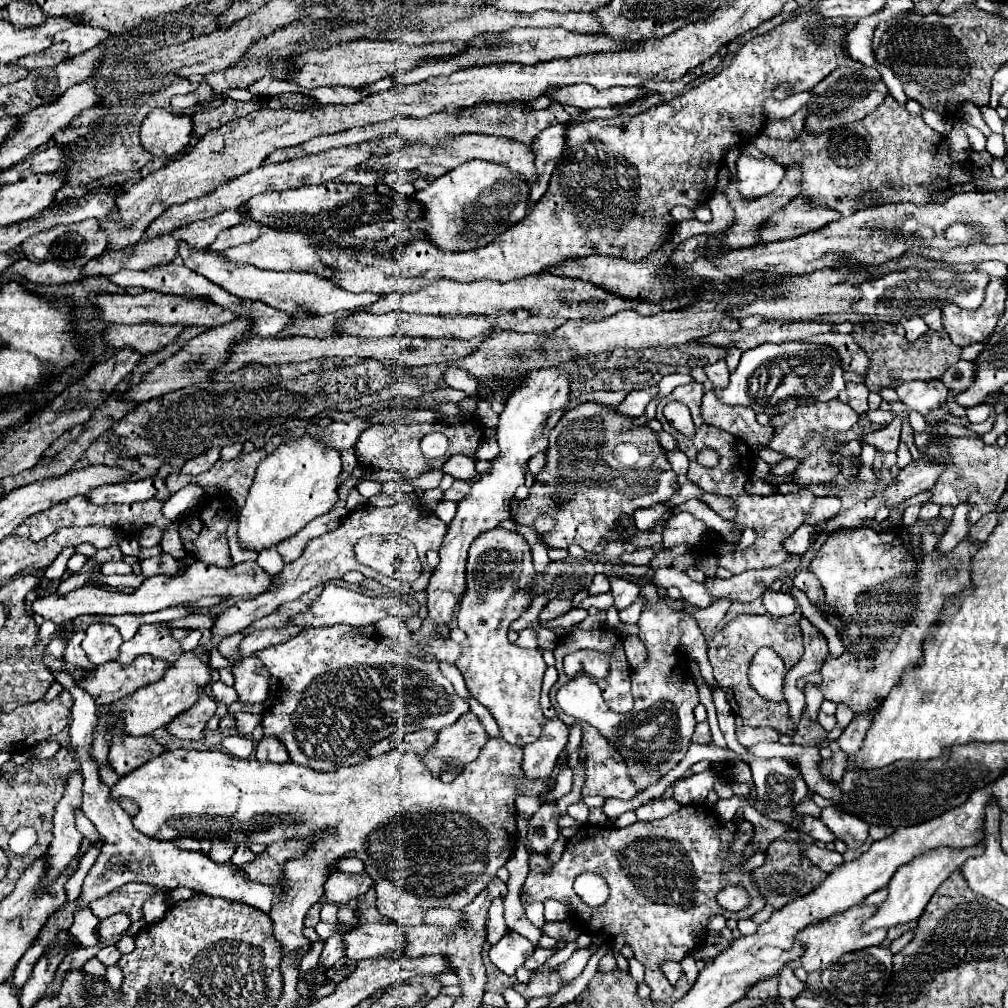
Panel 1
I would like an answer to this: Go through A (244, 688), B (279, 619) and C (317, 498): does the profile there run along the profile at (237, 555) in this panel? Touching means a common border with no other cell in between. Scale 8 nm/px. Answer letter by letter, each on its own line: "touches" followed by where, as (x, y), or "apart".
A: apart
B: apart
C: touches (238, 538)

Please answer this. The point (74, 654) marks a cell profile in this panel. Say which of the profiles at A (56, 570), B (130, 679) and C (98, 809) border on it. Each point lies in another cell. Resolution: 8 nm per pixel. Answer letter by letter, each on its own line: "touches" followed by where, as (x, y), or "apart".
A: apart
B: touches (91, 674)
C: touches (67, 646)

